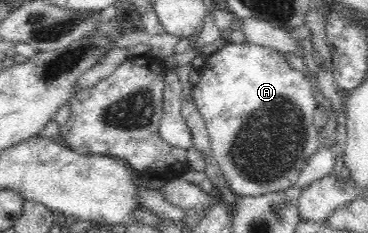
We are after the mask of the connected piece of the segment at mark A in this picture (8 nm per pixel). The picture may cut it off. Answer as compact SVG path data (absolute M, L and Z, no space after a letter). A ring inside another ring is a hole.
M245 41L229 43L209 53L205 65L194 76L191 96L205 120L211 154L231 191L237 197L253 197L295 186L307 160L323 145L314 126L313 111L317 102L307 75L293 68L277 50Z

